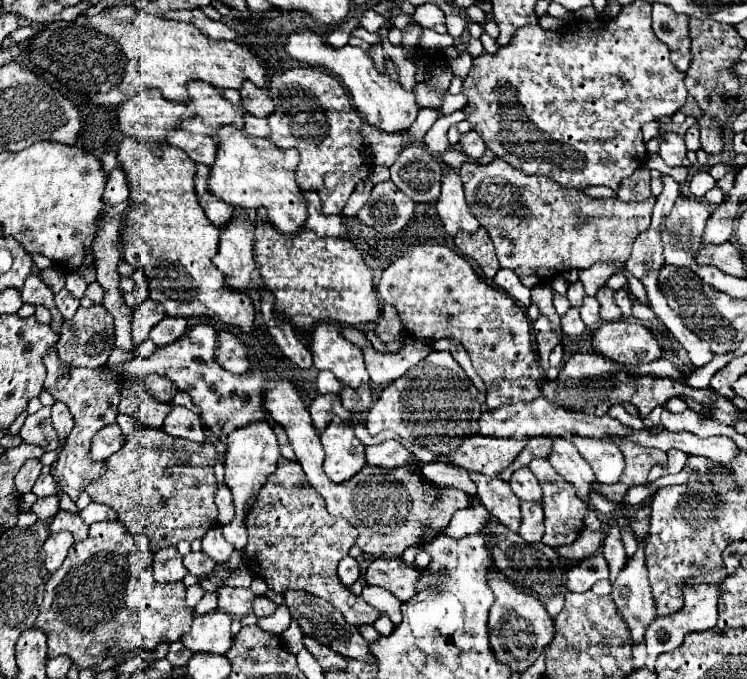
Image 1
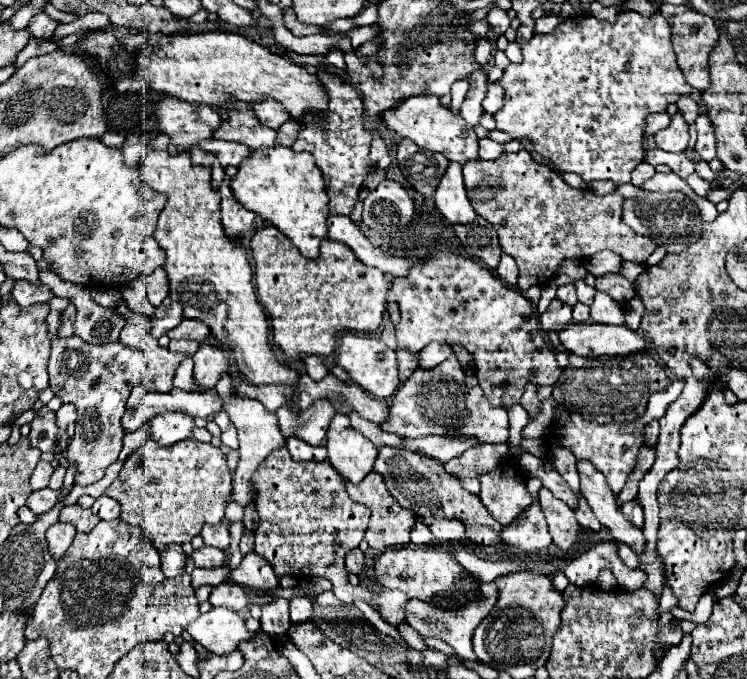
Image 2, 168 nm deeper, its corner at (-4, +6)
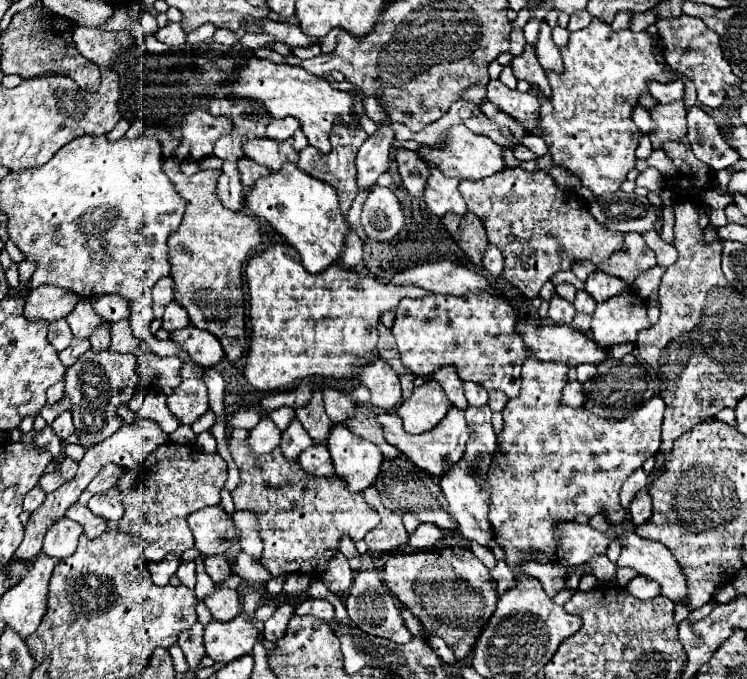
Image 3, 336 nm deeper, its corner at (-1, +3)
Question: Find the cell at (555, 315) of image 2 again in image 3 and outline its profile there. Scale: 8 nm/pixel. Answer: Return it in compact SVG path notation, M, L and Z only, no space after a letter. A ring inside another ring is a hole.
M555 295L551 301L549 301L549 319L555 323L555 325L571 325L575 317L575 307L561 299L559 295Z

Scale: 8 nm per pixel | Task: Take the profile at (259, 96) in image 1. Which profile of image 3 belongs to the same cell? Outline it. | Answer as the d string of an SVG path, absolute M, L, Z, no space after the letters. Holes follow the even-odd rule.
M285 117L285 119L279 119L279 121L271 121L267 125L267 137L271 139L289 139L293 137L293 133L299 129L299 121L297 119L291 119L291 117Z

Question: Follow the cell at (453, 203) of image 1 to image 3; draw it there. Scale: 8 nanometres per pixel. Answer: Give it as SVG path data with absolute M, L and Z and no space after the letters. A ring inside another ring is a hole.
M431 165L431 179L427 179L427 187L423 195L431 213L435 213L437 217L443 217L447 213L455 213L455 215L467 213L457 185L459 185L457 179L447 179L439 171L439 167Z

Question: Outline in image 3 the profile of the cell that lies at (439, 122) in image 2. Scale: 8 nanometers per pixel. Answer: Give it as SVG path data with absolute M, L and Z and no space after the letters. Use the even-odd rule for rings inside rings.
M463 123L453 125L445 139L441 141L441 147L431 147L431 145L421 145L417 149L419 157L433 163L435 167L439 167L443 171L443 175L447 177L457 177L457 179L483 179L487 175L493 175L495 171L501 171L505 167L503 157L501 157L501 147L497 143L493 143L491 139L483 137L483 135L475 135L473 131L469 131Z

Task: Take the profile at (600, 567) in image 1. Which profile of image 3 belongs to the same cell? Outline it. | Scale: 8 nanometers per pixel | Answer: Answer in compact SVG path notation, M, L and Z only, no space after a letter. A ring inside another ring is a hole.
M643 575L631 579L625 589L627 589L631 595L635 595L637 599L651 599L651 597L659 595L659 585L657 585L655 581L651 581L651 579L643 577Z

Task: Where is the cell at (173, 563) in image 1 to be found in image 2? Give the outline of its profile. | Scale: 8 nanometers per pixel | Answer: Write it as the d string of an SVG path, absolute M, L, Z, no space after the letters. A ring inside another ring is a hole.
M172 544L160 552L160 562L162 562L160 568L168 578L176 578L182 574L186 558L188 556L182 552L182 548L178 544Z

